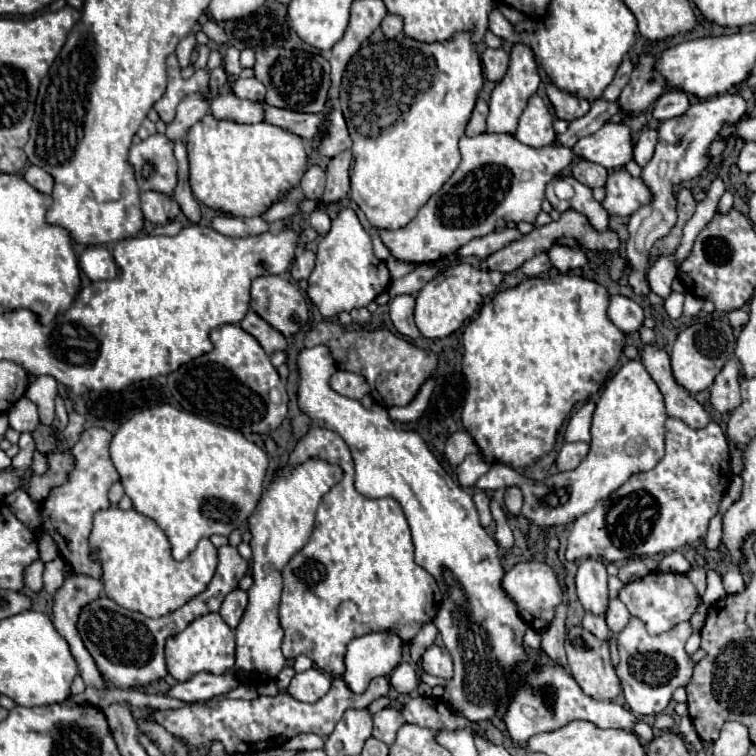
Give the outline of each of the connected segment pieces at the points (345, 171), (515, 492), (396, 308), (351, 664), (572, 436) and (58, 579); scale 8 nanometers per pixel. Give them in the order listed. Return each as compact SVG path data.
M342 151L340 155L332 157L326 169L328 181L326 181L326 191L324 191L324 201L340 201L342 197L348 195L350 191L350 165L352 165L352 153Z
M508 487L504 493L504 505L510 515L520 515L520 509L524 505L524 495L520 487Z
M398 295L390 301L390 319L398 333L416 341L420 331L414 325L414 297L412 295Z
M368 633L348 643L342 679L354 693L364 693L374 677L388 675L402 657L402 641L394 633Z
M588 401L586 405L582 405L570 419L568 427L566 427L566 441L590 441L590 419L592 419L592 411L594 411L594 401Z
M60 557L50 561L50 563L46 563L46 567L44 567L44 589L50 595L54 595L54 591L62 585L64 569L66 569L66 563Z

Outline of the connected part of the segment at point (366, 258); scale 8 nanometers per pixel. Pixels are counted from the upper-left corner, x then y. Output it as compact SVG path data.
M344 209L332 221L332 229L318 243L316 267L308 277L308 297L322 313L322 317L332 319L342 311L352 311L356 307L366 307L382 291L388 289L390 273L386 263L376 259L372 251L372 239L360 225L352 209Z

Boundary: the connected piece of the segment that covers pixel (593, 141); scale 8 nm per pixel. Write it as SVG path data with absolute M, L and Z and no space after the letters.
M606 123L600 131L578 139L572 153L606 169L624 167L632 159L630 127L624 123Z

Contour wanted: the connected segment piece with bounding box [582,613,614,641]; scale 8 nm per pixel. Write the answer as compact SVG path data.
M586 613L584 615L584 621L582 621L582 627L588 629L592 635L596 635L598 639L604 639L604 641L610 641L612 639L612 631L610 627L606 625L604 617L602 615L592 615L592 613Z

